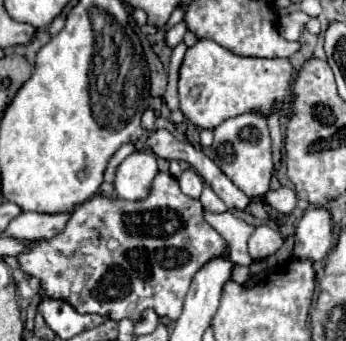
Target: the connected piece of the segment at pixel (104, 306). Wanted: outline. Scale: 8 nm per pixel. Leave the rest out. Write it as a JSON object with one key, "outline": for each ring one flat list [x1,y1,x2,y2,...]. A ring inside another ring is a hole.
{"outline":[[158,173,154,177,150,195,144,201,94,195,74,209,62,233,48,241,30,245,30,249,20,253,16,259,26,275,40,281,40,299,54,297,70,303,78,313,96,313,114,321,138,321,146,309,154,309,158,317,176,321,196,271,214,257,228,259,228,255,228,243,204,221,202,203,184,195,178,181,170,173]]}

